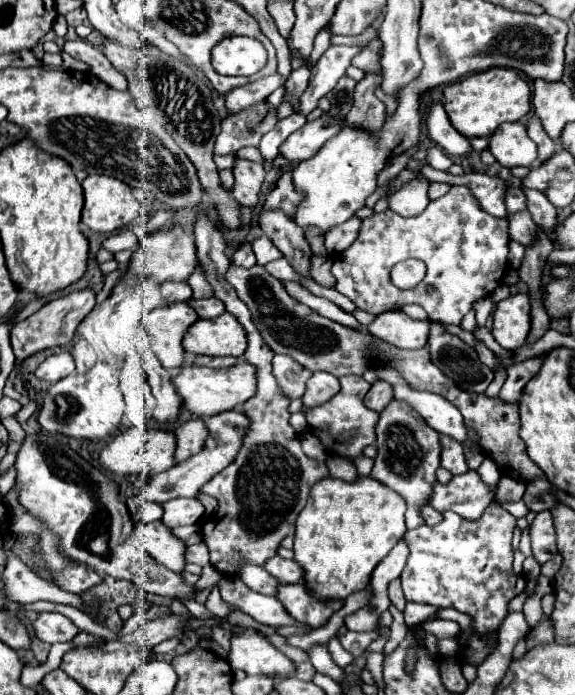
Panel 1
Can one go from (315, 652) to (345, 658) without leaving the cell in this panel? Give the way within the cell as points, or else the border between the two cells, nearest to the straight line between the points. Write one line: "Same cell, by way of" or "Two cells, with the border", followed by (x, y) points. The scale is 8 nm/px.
Two cells, with the border (327, 646), (328, 653), (330, 653), (332, 661), (334, 661), (334, 663), (338, 665), (338, 667), (343, 668)

